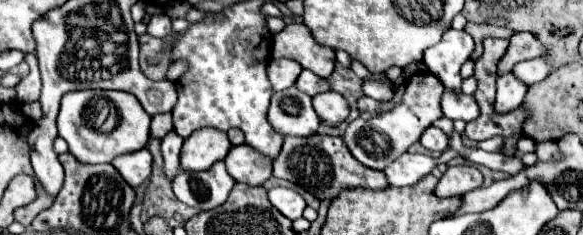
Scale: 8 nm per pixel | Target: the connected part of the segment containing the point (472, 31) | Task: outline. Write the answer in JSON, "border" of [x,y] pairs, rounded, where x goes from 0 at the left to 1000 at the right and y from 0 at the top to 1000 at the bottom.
{"border":[[[801,102],[798,111],[798,136],[815,170],[815,213],[811,213],[811,230],[808,230],[808,247],[811,255],[818,255],[822,238],[825,238],[825,221],[828,221],[828,162],[835,162],[835,153],[852,153],[852,162],[873,162],[873,145],[880,136],[880,128],[873,128],[873,119],[856,119],[856,111],[842,111],[842,102]]]}

